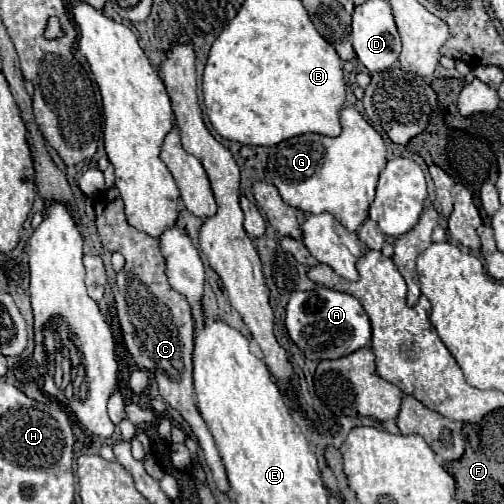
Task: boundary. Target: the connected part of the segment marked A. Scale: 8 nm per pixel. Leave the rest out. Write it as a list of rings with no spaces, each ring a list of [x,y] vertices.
[[[316,286],[314,290],[294,292],[286,306],[286,330],[294,344],[306,354],[310,360],[330,360],[348,356],[370,344],[372,330],[368,314],[362,304],[344,292],[330,290],[324,286]]]

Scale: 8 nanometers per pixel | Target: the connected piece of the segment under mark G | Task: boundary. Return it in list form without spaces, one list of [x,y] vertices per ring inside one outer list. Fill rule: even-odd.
[[[344,108],[340,112],[340,124],[342,124],[342,134],[338,138],[322,138],[322,134],[302,134],[288,138],[278,146],[270,148],[266,180],[276,186],[276,190],[280,192],[282,200],[288,206],[298,208],[306,214],[330,212],[344,228],[356,232],[368,218],[368,208],[374,200],[378,174],[386,166],[386,144],[382,136],[354,108]]]

